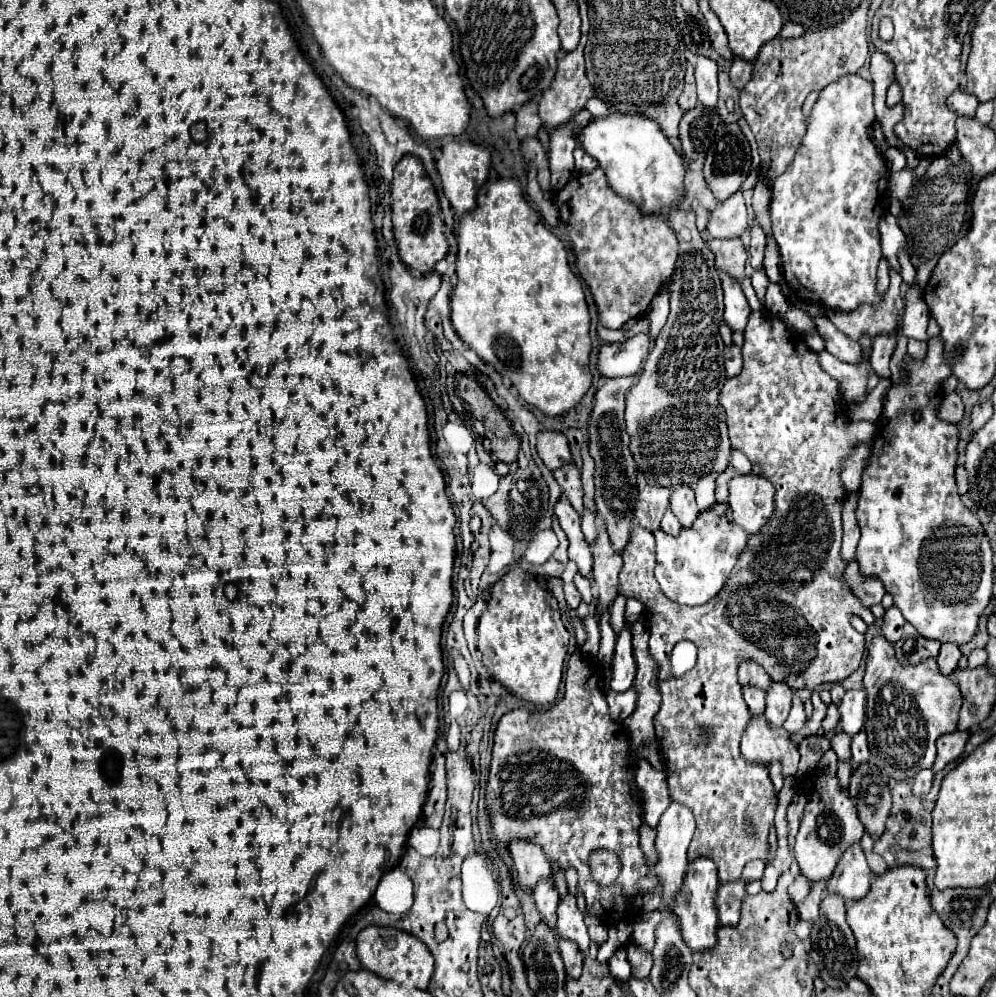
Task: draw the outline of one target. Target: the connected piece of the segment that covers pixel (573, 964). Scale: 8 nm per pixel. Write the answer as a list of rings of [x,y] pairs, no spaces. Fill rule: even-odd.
[[[559,941],[559,951],[561,951],[561,959],[565,963],[565,973],[571,979],[577,979],[581,975],[581,967],[583,967],[583,955],[579,953],[577,945],[573,941]]]

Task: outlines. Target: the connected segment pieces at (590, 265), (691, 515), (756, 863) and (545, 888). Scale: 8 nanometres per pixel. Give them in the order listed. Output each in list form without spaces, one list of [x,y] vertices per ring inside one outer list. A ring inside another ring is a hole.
[[[593,169],[587,175],[577,177],[577,187],[565,187],[559,191],[557,197],[561,203],[567,205],[567,215],[561,215],[561,223],[565,227],[565,233],[569,235],[569,241],[573,245],[575,253],[575,267],[583,281],[589,285],[589,291],[595,299],[599,321],[607,329],[619,329],[623,327],[631,317],[639,317],[649,311],[651,299],[657,291],[671,279],[675,261],[677,261],[677,237],[671,227],[667,227],[661,217],[641,217],[629,201],[623,197],[617,197],[607,181],[605,173],[601,169]]]
[[[687,485],[673,487],[673,493],[671,493],[671,511],[679,517],[683,527],[691,527],[693,525],[693,521],[699,515],[699,509],[697,509],[695,495],[693,495],[691,487],[687,487]]]
[[[753,859],[745,865],[743,869],[743,879],[745,881],[753,881],[753,879],[759,879],[763,875],[763,861],[761,859]]]
[[[553,879],[543,881],[543,885],[537,885],[537,889],[533,889],[533,897],[535,897],[535,905],[541,913],[543,923],[549,929],[557,929],[557,905],[559,905],[559,895],[555,889]]]

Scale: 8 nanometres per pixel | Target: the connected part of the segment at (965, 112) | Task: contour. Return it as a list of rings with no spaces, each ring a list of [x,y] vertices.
[[[955,91],[955,93],[949,97],[947,105],[949,105],[949,109],[951,109],[953,113],[957,113],[957,115],[961,115],[961,117],[975,117],[975,111],[977,111],[977,107],[979,107],[979,101],[977,101],[973,95],[965,93],[965,91]]]

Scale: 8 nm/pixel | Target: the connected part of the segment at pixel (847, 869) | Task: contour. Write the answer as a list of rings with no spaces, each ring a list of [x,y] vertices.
[[[859,845],[849,847],[837,863],[833,877],[827,883],[829,893],[841,895],[847,901],[859,901],[869,893],[871,869]]]

